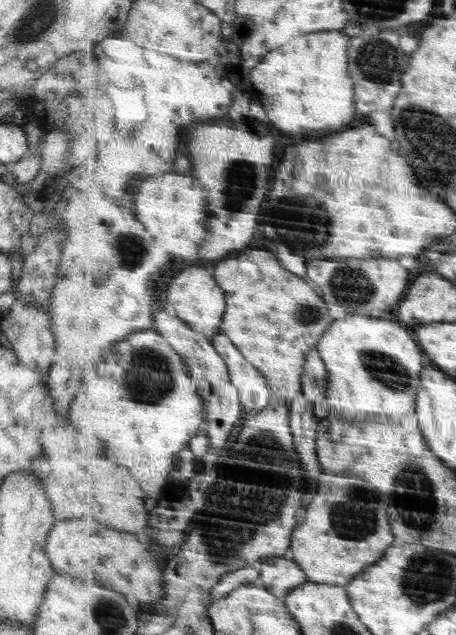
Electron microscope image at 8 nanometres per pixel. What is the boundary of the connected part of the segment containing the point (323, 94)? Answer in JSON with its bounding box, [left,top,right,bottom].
[251,31,358,133]

